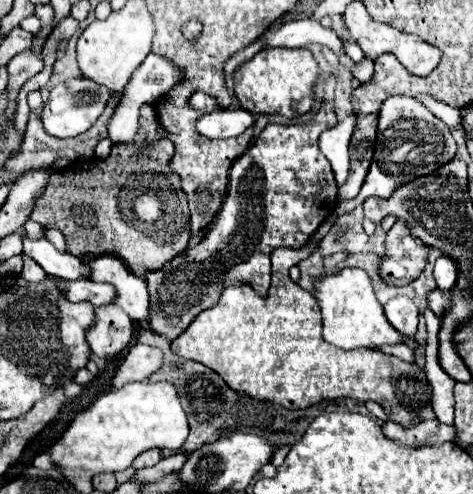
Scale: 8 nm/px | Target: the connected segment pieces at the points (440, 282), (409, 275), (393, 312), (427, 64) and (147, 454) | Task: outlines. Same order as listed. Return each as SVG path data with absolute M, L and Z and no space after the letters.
M442 255L442 257L436 259L434 279L436 279L438 289L444 289L444 291L452 289L452 285L456 283L456 265L454 265L454 261L450 257Z
M396 221L386 237L386 255L380 265L380 275L392 285L414 281L428 259L428 247L410 233L406 221Z
M396 295L384 305L384 313L392 327L396 327L402 335L414 337L418 327L418 307L406 295Z
M354 1L354 3L348 5L348 9L346 9L346 13L344 13L344 23L346 23L346 29L350 31L350 35L354 37L354 41L362 47L364 55L366 55L368 59L372 59L372 61L374 61L376 57L384 55L384 53L392 53L392 55L396 55L396 59L398 59L412 75L420 75L420 77L426 77L428 73L432 73L432 71L436 69L438 61L440 61L440 51L438 51L436 47L428 45L426 41L422 41L420 37L410 35L410 33L402 33L402 31L398 31L398 29L394 29L394 27L390 27L390 25L384 25L384 23L376 23L376 21L368 15L368 11L366 11L366 7L364 7L362 1Z
M150 449L150 451L144 451L142 455L138 455L138 457L134 459L132 467L134 467L134 469L152 467L152 465L156 465L160 459L162 459L162 453L160 453L160 449Z

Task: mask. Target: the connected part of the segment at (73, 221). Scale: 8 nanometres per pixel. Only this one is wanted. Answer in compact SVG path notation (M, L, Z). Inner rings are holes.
M160 135L154 141L150 151L140 151L138 145L114 145L108 159L92 159L88 169L84 163L72 163L68 169L56 171L50 175L48 185L44 187L42 197L36 201L32 209L32 219L44 227L54 227L62 231L66 239L68 253L76 257L100 257L100 255L114 255L132 269L134 275L144 277L148 271L162 269L172 257L186 251L190 241L190 211L186 203L186 193L180 187L180 177L170 169L170 159L174 153L174 145L166 135ZM140 195L154 195L162 203L162 217L154 223L146 223L138 219L134 213L134 201Z

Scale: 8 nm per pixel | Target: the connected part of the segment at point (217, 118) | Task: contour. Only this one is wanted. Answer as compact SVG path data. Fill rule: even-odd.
M246 109L238 111L220 111L202 115L196 121L196 129L206 139L228 139L244 133L254 123L254 115Z

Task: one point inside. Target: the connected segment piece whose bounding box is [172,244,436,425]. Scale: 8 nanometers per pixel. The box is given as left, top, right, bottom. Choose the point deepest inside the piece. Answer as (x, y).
(272, 349)

